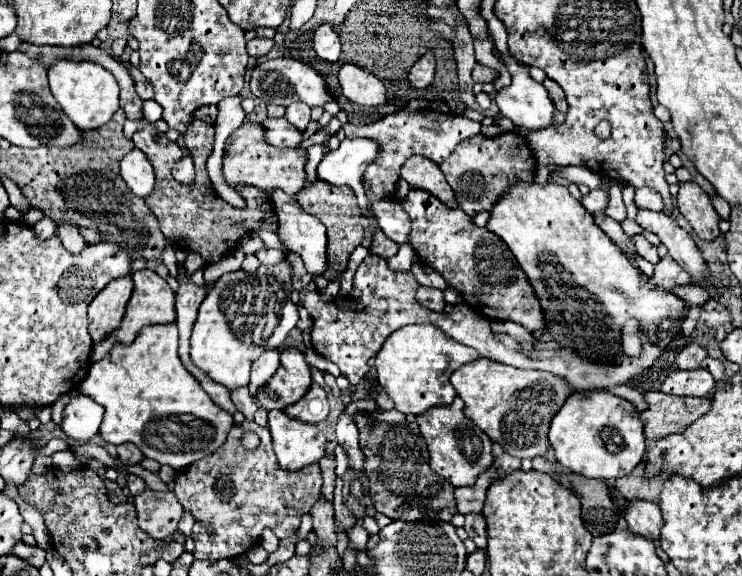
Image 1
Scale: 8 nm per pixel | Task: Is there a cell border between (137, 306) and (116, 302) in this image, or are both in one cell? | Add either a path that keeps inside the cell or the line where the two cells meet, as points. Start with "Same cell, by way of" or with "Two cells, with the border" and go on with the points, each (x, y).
Two cells, with the border (93, 342), (102, 341), (112, 331), (121, 327), (126, 305), (133, 293), (131, 274)

